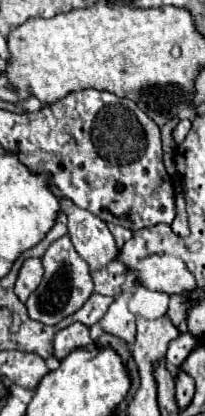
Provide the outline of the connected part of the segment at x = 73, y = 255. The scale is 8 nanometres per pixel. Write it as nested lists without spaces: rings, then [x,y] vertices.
[[[66,235],[48,247],[48,251],[42,257],[42,265],[44,265],[42,283],[28,297],[28,301],[24,305],[28,309],[30,319],[40,321],[44,325],[58,325],[62,319],[76,313],[86,303],[86,299],[92,295],[94,287],[92,287],[90,269],[88,269],[86,261],[82,257],[78,257],[74,245],[70,245],[70,237],[66,237]]]

